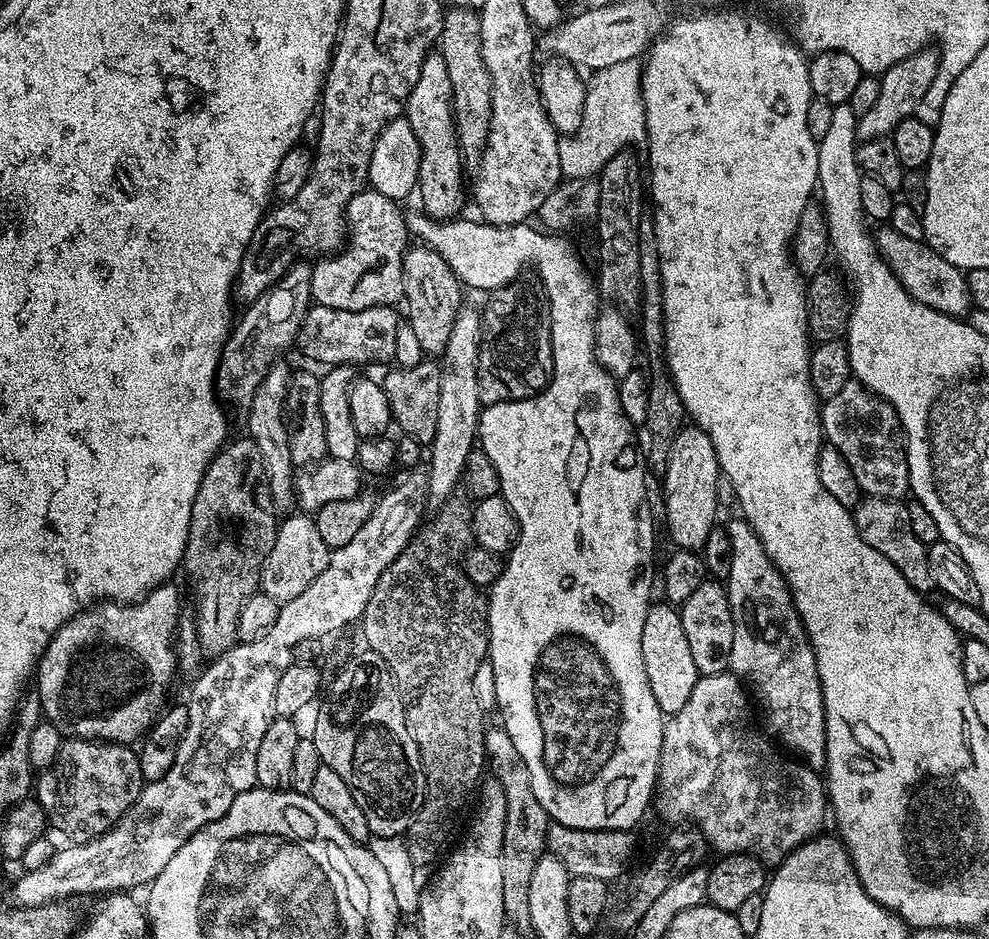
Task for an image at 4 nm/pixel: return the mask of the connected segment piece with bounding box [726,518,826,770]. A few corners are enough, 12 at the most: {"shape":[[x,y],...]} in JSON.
{"shape":[[747,520],[727,522],[731,671],[823,769],[814,650]]}

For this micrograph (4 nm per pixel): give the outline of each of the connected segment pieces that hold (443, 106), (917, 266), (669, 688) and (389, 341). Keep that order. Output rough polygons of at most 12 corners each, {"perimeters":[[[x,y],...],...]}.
{"perimeters":[[[424,59],[406,119],[420,143],[425,216],[464,208],[449,71]],[[891,226],[874,232],[880,257],[911,296],[947,316],[969,311],[953,261]],[[653,603],[642,626],[646,678],[665,717],[698,673],[680,613]],[[395,307],[302,315],[295,347],[323,366],[394,357]]]}

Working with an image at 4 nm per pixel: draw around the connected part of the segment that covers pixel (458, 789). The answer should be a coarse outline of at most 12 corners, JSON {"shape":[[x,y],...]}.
{"shape":[[439,505],[362,617],[420,751],[418,866],[485,771],[473,505]]}

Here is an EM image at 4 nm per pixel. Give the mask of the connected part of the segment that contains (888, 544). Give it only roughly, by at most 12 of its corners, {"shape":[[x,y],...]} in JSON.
{"shape":[[864,498],[860,537],[916,592],[936,588],[907,503]]}

